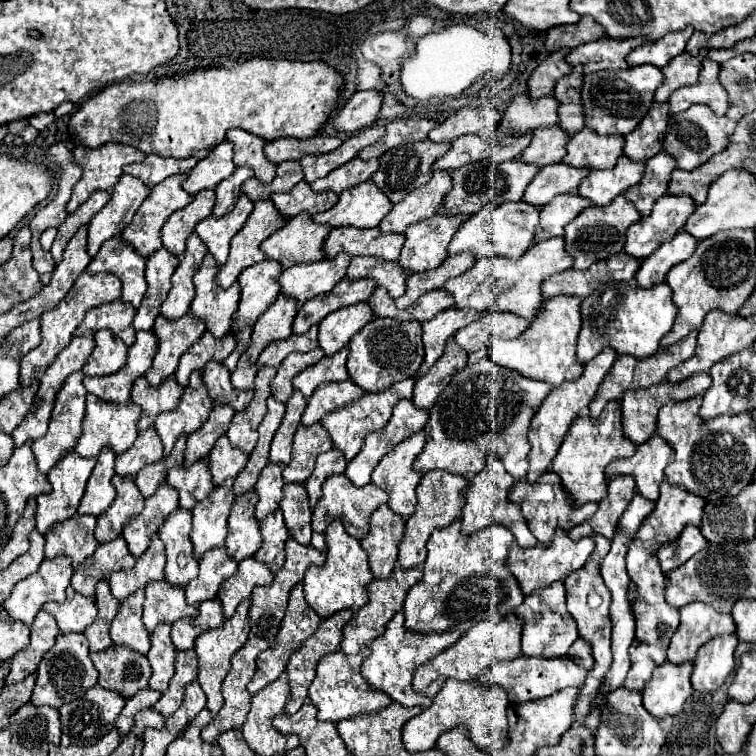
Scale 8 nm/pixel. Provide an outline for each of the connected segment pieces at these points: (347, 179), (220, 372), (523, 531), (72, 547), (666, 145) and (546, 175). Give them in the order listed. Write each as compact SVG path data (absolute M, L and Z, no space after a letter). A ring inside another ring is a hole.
M353 159L337 169L333 169L329 175L325 175L323 179L317 179L311 183L311 189L315 193L321 193L321 191L333 191L333 193L341 193L345 189L351 189L353 185L359 185L363 181L367 181L379 167L379 161L377 159L369 159L369 161L363 161L363 159Z
M223 363L205 365L203 383L207 387L207 395L213 405L229 405L235 411L243 411L253 397L253 391L233 389L233 385L229 381L229 373L225 371Z
M489 455L487 459L487 467L477 473L471 481L469 481L469 487L463 489L463 517L461 517L461 523L463 523L463 535L473 535L481 529L485 529L487 525L491 523L499 523L499 525L507 525L507 529L515 535L517 539L517 545L523 547L523 549L529 549L533 545L537 545L537 539L533 537L533 533L529 531L527 527L527 521L523 519L521 511L517 505L513 505L509 501L509 491L513 489L513 475L503 467L501 459L497 455Z
M79 513L63 523L55 523L45 533L45 557L55 559L65 555L73 561L73 571L77 571L77 567L95 553L97 541L93 537L93 529L95 517Z
M693 105L683 113L677 113L669 119L667 125L667 135L663 141L663 151L675 157L677 169L681 171L691 171L699 165L703 165L711 155L721 153L729 145L729 135L735 129L735 121L729 117L717 117L709 107L705 105Z
M563 163L547 165L537 173L537 177L533 177L523 199L529 201L529 205L543 207L555 195L575 193L577 185L581 183L581 179L585 179L587 173L589 173L587 169L573 169L573 167L563 165Z

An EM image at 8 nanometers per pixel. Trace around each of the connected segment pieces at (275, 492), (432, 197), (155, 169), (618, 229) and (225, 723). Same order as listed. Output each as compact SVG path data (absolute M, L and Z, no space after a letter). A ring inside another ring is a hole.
M269 463L261 471L261 477L259 477L257 485L255 485L255 491L259 495L255 517L257 517L259 523L263 521L263 517L267 517L269 513L273 513L279 507L279 503L281 503L281 497L283 497L281 471L283 471L283 465L271 465Z
M435 171L429 183L413 189L405 199L389 211L389 215L379 223L381 233L403 233L409 225L419 223L421 219L433 217L435 209L443 203L443 195L451 187L449 173Z
M147 155L141 163L131 163L125 165L123 173L129 173L137 179L141 179L147 187L159 185L165 177L175 175L175 173L187 173L197 159L163 159L159 155Z
M617 197L605 207L587 207L565 227L565 251L573 257L573 269L589 269L593 263L619 253L625 245L625 231L641 215L625 199Z
M251 637L251 639L245 643L245 647L239 649L239 653L233 655L231 669L229 669L229 673L227 673L227 677L225 677L225 681L223 681L223 689L221 689L221 691L223 691L223 697L225 697L223 709L215 715L215 719L213 719L207 727L203 727L203 731L201 731L203 741L215 743L221 733L231 731L231 729L237 729L237 727L241 727L241 725L245 723L245 717L247 717L249 705L251 705L251 695L247 693L245 687L247 687L247 681L249 681L249 679L253 677L253 673L255 673L255 659L257 659L257 655L259 655L261 651L265 651L265 649L269 649L269 641L267 641L267 639Z

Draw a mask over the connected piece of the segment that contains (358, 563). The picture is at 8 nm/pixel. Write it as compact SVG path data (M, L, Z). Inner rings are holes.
M333 521L325 533L325 541L327 541L327 561L323 567L309 567L303 579L303 589L305 589L305 599L309 603L309 607L319 613L321 619L331 617L333 613L339 613L343 609L353 609L359 611L361 607L365 607L369 603L367 597L367 583L369 579L373 579L371 569L367 565L367 553L363 551L361 543L351 537L341 521Z

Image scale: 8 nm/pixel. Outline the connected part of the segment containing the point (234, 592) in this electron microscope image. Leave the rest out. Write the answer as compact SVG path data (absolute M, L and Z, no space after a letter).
M253 557L243 559L239 563L239 573L233 575L231 579L227 579L217 593L217 599L223 605L225 617L233 617L237 605L251 597L253 587L271 585L271 581L273 581L273 573L269 573L269 569L265 569L265 565L261 565Z

